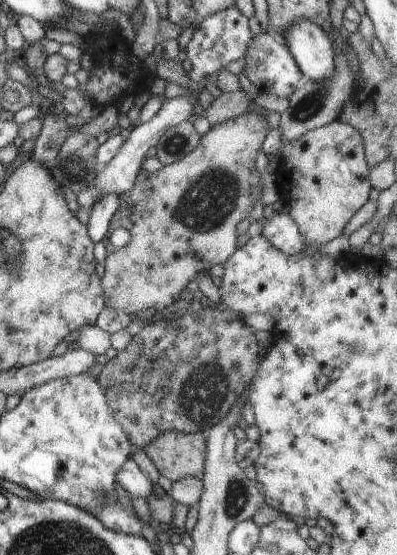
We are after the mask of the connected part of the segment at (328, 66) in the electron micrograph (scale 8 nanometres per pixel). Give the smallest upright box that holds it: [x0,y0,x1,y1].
[284,19,334,81]

